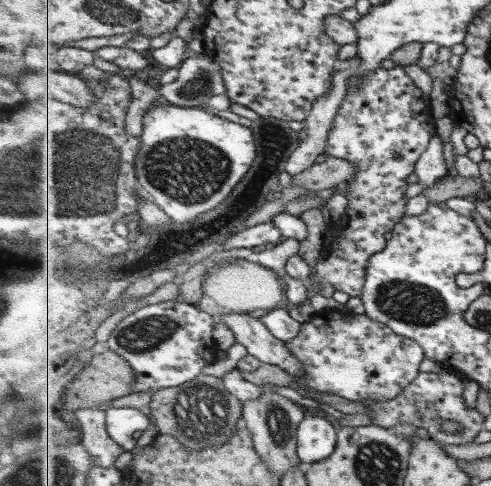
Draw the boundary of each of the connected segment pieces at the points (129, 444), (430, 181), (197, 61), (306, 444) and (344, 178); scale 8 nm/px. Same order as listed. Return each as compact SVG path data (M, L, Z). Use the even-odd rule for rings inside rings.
M108 408L106 415L109 435L128 452L137 446L137 440L133 438L135 432L145 432L151 428L151 420L145 415L145 409Z
M433 135L427 150L417 161L415 174L424 188L435 186L447 177L452 170L445 162L445 143L442 136Z
M203 52L202 56L197 54L185 59L179 66L179 76L171 83L164 84L160 87L159 93L163 101L168 102L170 105L179 107L199 107L205 108L209 104L209 100L213 96L227 95L228 86L222 75L222 66L212 57Z
M305 417L297 431L298 456L309 466L327 459L337 446L338 429L327 417Z
M328 156L325 161L317 162L293 176L291 183L314 192L333 188L333 186L344 186L355 173L356 166L350 160Z

